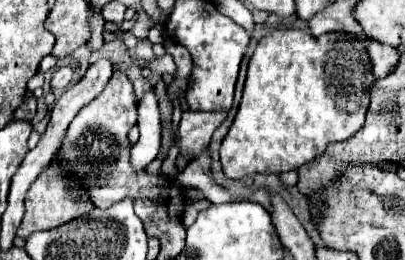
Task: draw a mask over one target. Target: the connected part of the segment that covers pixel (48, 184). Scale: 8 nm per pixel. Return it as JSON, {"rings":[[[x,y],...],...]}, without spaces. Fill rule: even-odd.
{"rings":[[[54,161],[30,185],[30,189],[26,193],[26,215],[24,215],[16,235],[26,239],[34,231],[58,227],[62,223],[68,223],[76,217],[82,217],[82,215],[90,213],[92,209],[94,209],[94,203],[90,201],[90,197],[86,197],[86,185],[82,185],[74,177],[68,177],[68,175],[60,173],[60,165],[58,165],[58,161]]]}

